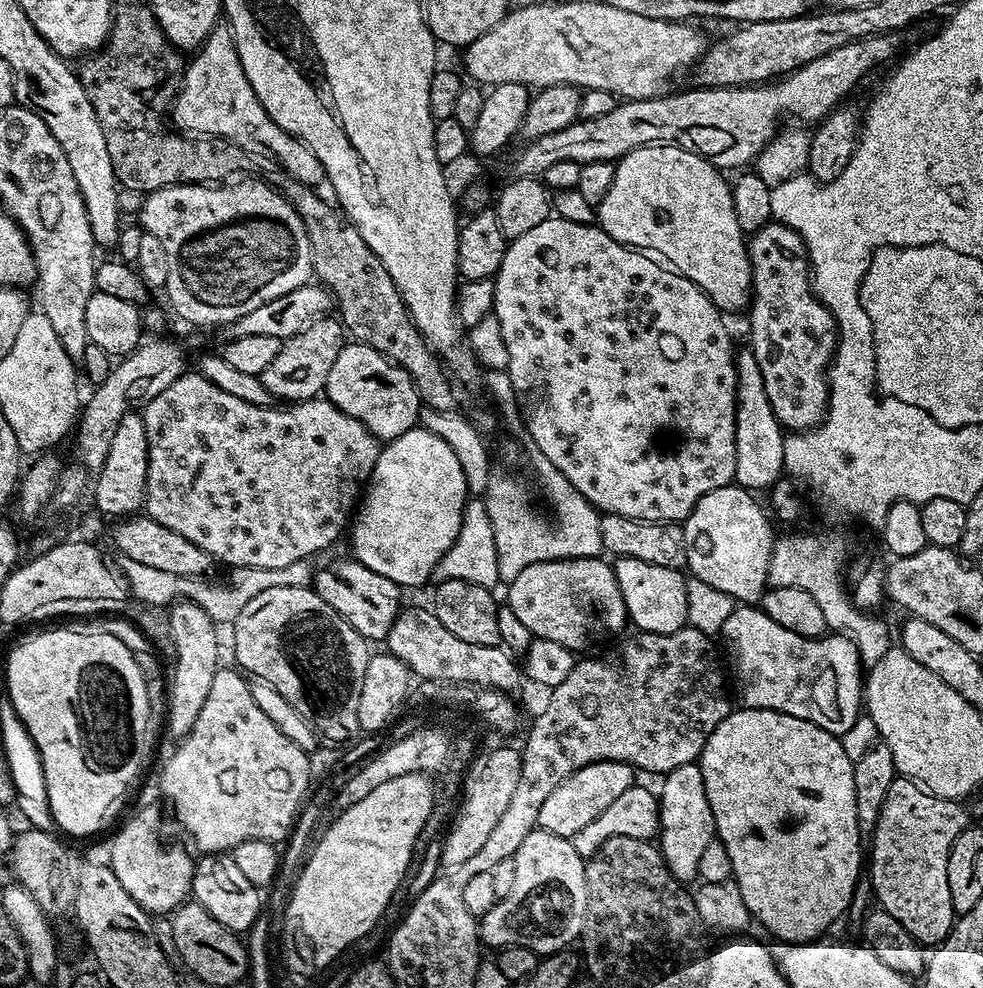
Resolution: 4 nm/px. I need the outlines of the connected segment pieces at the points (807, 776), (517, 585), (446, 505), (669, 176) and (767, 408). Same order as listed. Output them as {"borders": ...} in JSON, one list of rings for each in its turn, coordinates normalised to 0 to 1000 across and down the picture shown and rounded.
{"borders":[[[[753,715],[729,735],[726,743],[722,743],[710,772],[714,779],[714,787],[718,791],[718,808],[722,808],[722,816],[728,833],[728,845],[743,864],[745,890],[748,891],[751,901],[755,901],[755,910],[758,911],[766,932],[770,936],[774,935],[779,942],[786,943],[790,952],[800,955],[820,955],[835,950],[841,944],[838,942],[858,923],[864,922],[871,896],[877,891],[877,870],[875,874],[877,847],[873,840],[873,823],[869,821],[868,771],[858,759],[856,746],[828,735],[828,731],[808,727],[804,723],[796,723],[782,717]]],[[[601,563],[587,567],[556,567],[535,573],[527,585],[516,588],[515,614],[535,633],[544,647],[560,646],[583,658],[598,648],[598,636],[606,640],[631,640],[640,635],[637,609],[629,597],[626,574],[614,565]]],[[[424,431],[413,435],[413,439],[409,439],[405,443],[394,446],[388,452],[387,463],[378,477],[378,483],[374,486],[372,497],[369,499],[368,505],[364,510],[364,517],[361,519],[360,525],[356,530],[356,543],[358,538],[358,559],[357,562],[368,573],[372,573],[376,577],[380,577],[380,581],[389,581],[389,585],[397,585],[397,589],[406,591],[408,596],[423,595],[426,591],[431,591],[436,586],[440,586],[444,571],[454,561],[454,557],[458,557],[458,553],[462,553],[462,549],[466,545],[466,538],[470,532],[470,524],[472,523],[472,511],[476,509],[478,501],[476,499],[474,481],[471,479],[470,471],[466,468],[466,463],[462,460],[462,455],[458,453],[444,438]]],[[[662,146],[641,152],[641,156],[626,163],[626,167],[625,184],[621,184],[616,200],[612,200],[606,211],[610,232],[640,251],[658,253],[679,265],[687,274],[702,281],[706,289],[714,293],[733,317],[756,317],[765,307],[765,274],[759,236],[751,229],[745,191],[742,183],[737,183],[738,175],[721,162],[694,152],[689,146]]],[[[757,350],[757,353],[752,353],[749,356],[749,422],[747,423],[747,431],[749,438],[747,439],[747,460],[749,461],[749,484],[748,489],[752,490],[754,494],[761,495],[766,500],[773,500],[773,497],[784,496],[795,489],[796,483],[799,481],[798,476],[798,442],[800,440],[799,434],[793,432],[791,423],[787,419],[787,414],[783,411],[783,403],[779,403],[779,390],[775,387],[775,373],[771,371],[771,362],[767,362],[764,351]]]]}

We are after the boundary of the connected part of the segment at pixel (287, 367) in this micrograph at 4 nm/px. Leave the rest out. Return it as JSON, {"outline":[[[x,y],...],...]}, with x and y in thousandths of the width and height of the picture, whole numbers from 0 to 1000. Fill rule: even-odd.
{"outline":[[[345,323],[320,324],[315,330],[311,330],[311,334],[286,347],[283,362],[279,362],[279,366],[275,366],[271,374],[267,374],[264,385],[273,398],[285,407],[304,407],[325,402],[332,391],[336,370],[340,370],[340,365],[350,353],[351,347],[352,333]]]}

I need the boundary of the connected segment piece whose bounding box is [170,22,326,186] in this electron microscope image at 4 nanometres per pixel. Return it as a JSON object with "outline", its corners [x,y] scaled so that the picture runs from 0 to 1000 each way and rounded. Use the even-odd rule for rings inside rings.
{"outline":[[[221,22],[196,57],[199,58],[190,62],[187,79],[183,82],[179,100],[175,102],[173,110],[174,124],[184,135],[198,136],[203,140],[221,138],[232,142],[235,146],[240,146],[250,156],[256,157],[257,154],[260,158],[274,158],[275,161],[285,165],[284,169],[288,173],[308,186],[320,188],[332,180],[328,164],[323,164],[323,156],[319,156],[319,152],[315,152],[315,148],[308,146],[303,139],[287,132],[287,128],[283,128],[283,123],[279,123],[279,119],[271,115],[267,103],[262,103],[262,95],[258,95],[258,87],[254,87],[254,79],[250,79],[250,71],[246,71],[246,63],[242,59],[236,29],[231,23]]]}

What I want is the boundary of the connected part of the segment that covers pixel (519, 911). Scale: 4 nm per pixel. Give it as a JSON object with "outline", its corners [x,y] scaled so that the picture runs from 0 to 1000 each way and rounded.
{"outline":[[[546,840],[537,845],[531,856],[527,856],[523,869],[523,901],[519,901],[517,907],[508,908],[505,916],[487,928],[486,942],[489,952],[495,959],[497,955],[501,962],[538,960],[546,966],[566,966],[577,961],[574,959],[589,948],[596,926],[595,867],[590,866],[588,860],[584,860],[579,847]]]}

